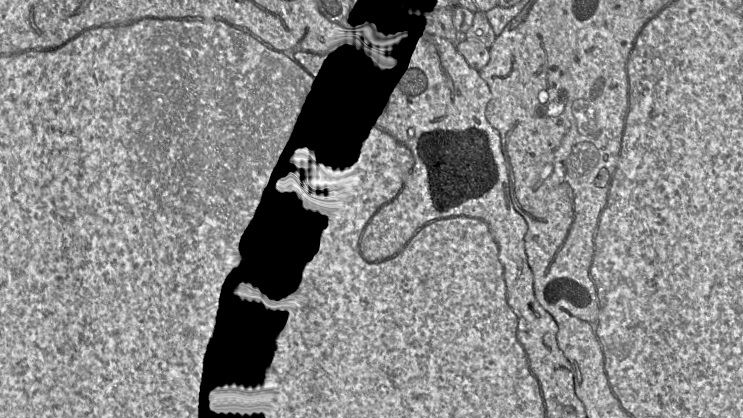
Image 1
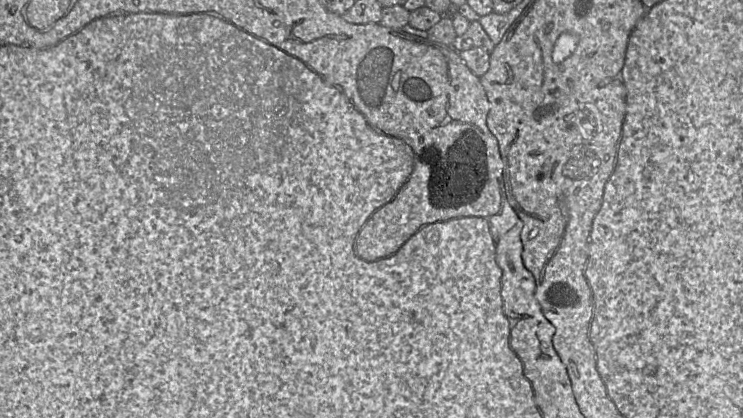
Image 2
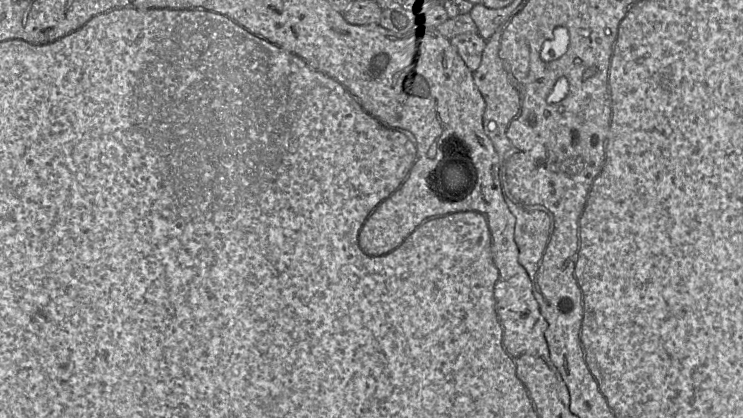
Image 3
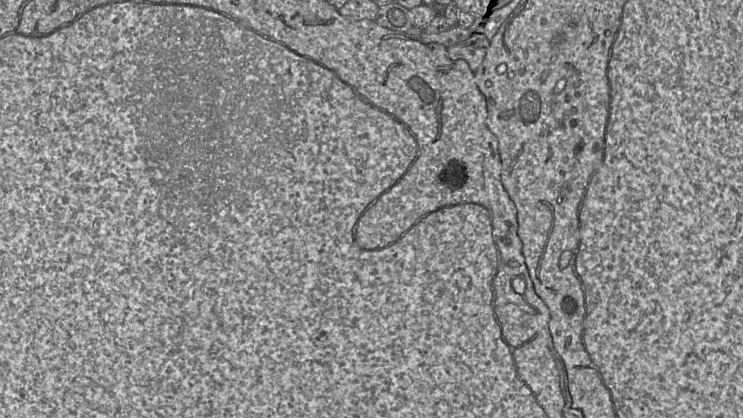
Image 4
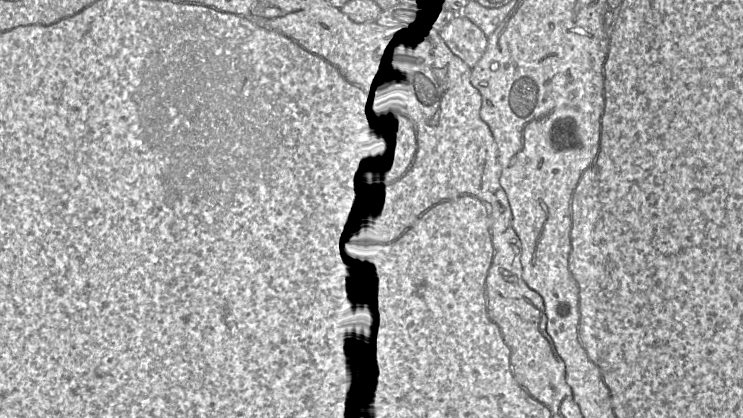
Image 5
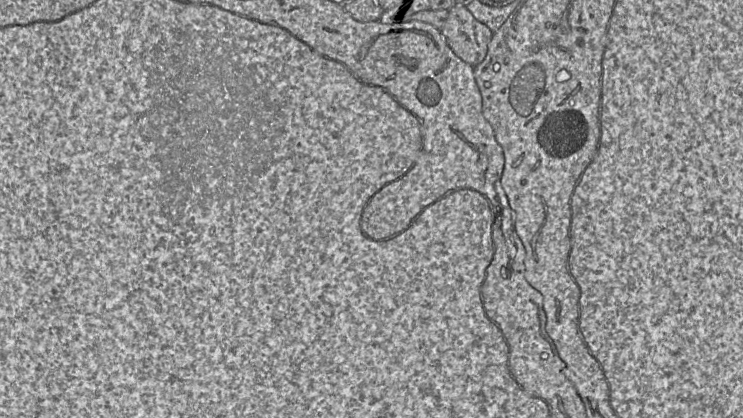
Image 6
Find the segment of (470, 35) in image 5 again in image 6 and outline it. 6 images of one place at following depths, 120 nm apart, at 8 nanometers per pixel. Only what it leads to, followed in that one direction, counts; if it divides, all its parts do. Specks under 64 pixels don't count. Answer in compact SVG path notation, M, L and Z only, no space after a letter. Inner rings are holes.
M460 4L448 10L440 32L453 53L472 67L484 60L493 35L486 25L474 18L466 6Z

